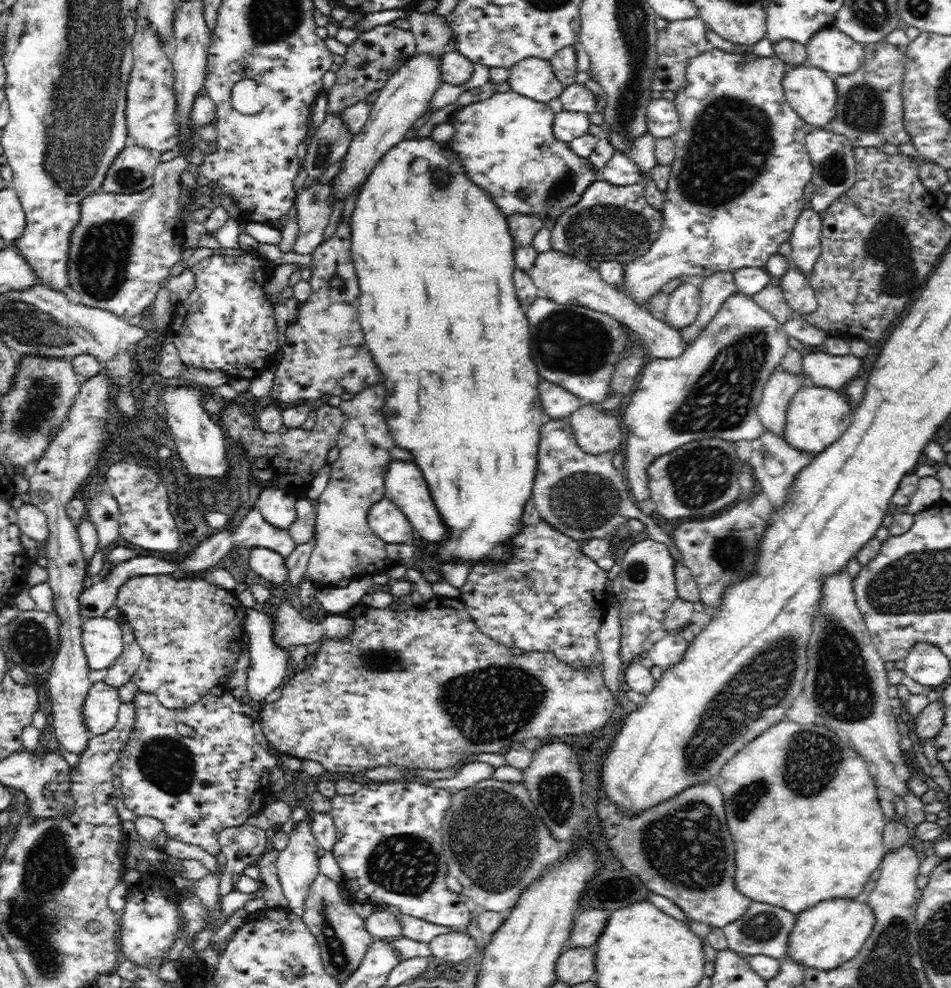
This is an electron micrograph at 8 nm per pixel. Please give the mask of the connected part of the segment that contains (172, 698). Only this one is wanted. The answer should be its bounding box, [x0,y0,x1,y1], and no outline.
[115,574,247,710]

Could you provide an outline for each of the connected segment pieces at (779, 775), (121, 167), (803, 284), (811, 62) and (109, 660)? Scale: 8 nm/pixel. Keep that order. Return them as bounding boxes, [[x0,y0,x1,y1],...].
[[716,718,886,914],[101,145,158,194],[779,269,817,313],[805,25,865,76],[81,617,122,669]]

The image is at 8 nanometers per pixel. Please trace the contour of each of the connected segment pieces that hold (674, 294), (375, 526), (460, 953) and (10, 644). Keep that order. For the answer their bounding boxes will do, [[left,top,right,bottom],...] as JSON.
[[661,282,702,330],[367,498,414,544],[429,932,476,962],[1,609,61,673]]

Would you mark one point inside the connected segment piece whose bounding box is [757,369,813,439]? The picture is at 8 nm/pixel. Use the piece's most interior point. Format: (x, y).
(782, 386)

